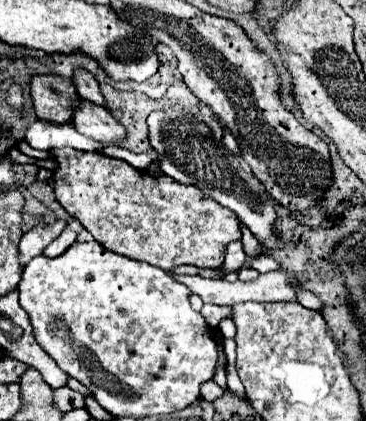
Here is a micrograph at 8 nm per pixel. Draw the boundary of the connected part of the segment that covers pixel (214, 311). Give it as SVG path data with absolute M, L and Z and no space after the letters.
M203 305L203 309L201 309L201 315L205 317L205 321L207 321L211 327L217 327L217 323L219 323L223 317L231 317L231 307Z

